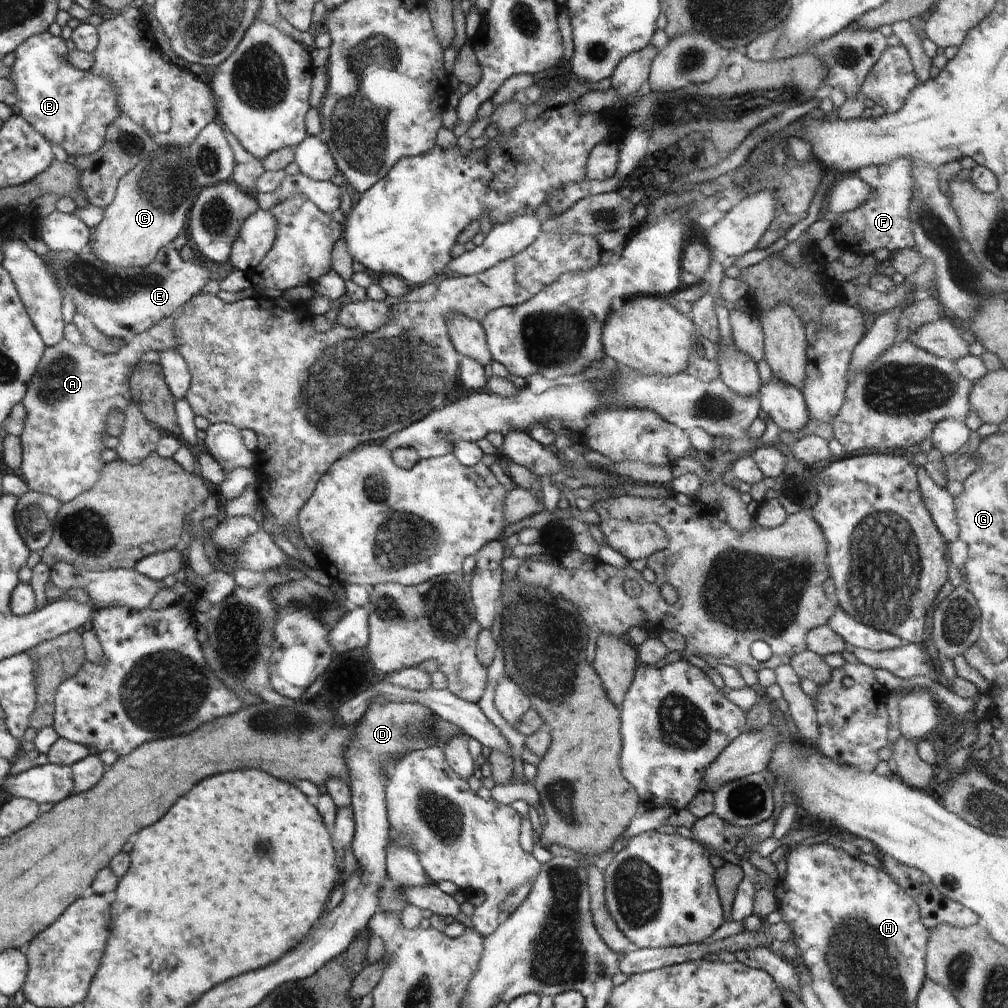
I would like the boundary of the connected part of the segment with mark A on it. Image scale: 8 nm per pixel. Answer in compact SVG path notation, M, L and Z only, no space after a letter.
M174 316L170 318L162 319L159 323L156 323L154 329L148 330L143 333L135 334L129 343L120 347L115 353L105 353L96 347L90 346L86 343L74 344L68 339L62 339L58 344L48 347L44 352L43 358L39 363L38 370L35 372L34 378L30 382L30 386L27 388L27 394L23 399L23 405L27 412L26 422L19 436L22 445L21 467L18 470L18 474L23 477L31 491L38 491L39 493L47 493L50 496L56 497L62 504L73 501L82 495L84 491L90 490L99 482L99 478L103 475L104 467L106 467L107 461L102 460L102 452L106 450L106 420L108 420L108 410L114 412L114 410L121 410L124 412L127 404L131 402L131 389L130 378L131 370L134 366L138 365L141 361L141 356L148 350L161 351L162 349L176 349L179 343L179 338L175 335L175 328L173 325Z

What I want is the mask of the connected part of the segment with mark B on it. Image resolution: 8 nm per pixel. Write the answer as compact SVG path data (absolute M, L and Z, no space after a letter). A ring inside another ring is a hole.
M50 32L32 35L16 47L14 54L16 59L8 79L15 86L19 115L43 137L60 144L68 155L89 155L98 151L106 140L107 128L121 114L115 85L107 77L70 64L65 40Z

